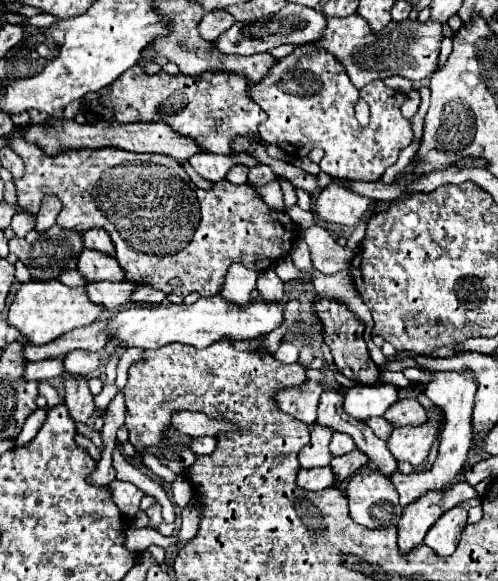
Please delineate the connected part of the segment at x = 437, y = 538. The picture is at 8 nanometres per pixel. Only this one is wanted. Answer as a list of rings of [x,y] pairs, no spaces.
[[[457,505],[443,513],[439,521],[429,529],[425,545],[429,545],[437,555],[451,555],[457,549],[459,537],[467,525],[467,507]]]

